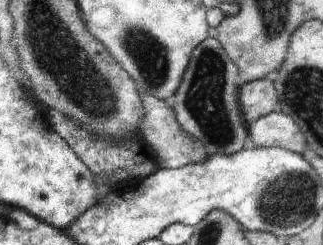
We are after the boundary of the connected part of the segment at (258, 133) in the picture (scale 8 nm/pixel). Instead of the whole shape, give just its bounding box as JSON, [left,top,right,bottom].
[249,110,307,156]

